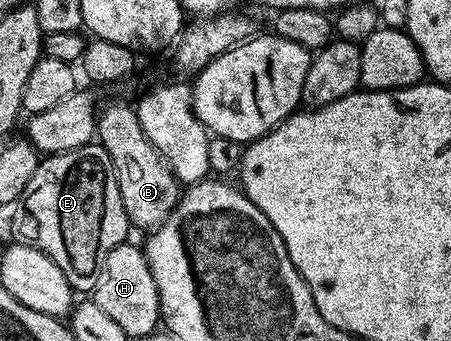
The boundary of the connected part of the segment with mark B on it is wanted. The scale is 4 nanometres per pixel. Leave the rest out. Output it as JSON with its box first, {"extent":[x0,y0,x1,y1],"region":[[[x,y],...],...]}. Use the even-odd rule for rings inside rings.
{"extent":[96,106,180,228],"region":[[[133,106],[110,107],[103,115],[101,112],[96,119],[96,139],[108,157],[112,157],[116,181],[120,185],[120,201],[124,201],[131,224],[135,228],[157,228],[178,204],[180,184],[162,159],[162,154],[154,148],[152,141],[148,141],[148,137],[144,137],[137,110]]]}

